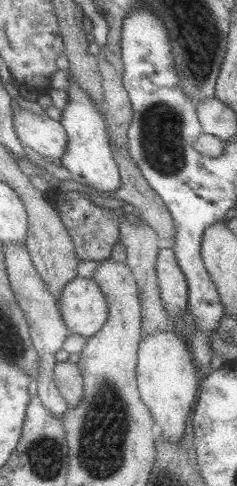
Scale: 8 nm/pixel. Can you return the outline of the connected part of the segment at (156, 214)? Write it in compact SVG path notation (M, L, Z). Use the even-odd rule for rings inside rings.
M111 142L112 156L121 174L121 185L111 197L132 204L140 216L157 232L161 238L175 242L176 225L164 201L148 184L138 165L132 160L129 151L122 151Z

